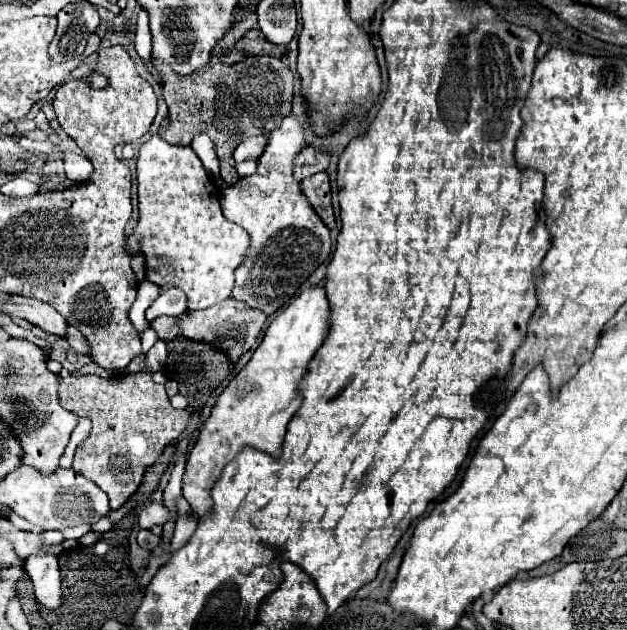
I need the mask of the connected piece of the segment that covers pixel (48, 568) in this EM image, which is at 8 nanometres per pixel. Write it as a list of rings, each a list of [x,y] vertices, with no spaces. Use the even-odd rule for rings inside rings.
[[[29,556],[25,562],[25,570],[31,576],[37,604],[41,604],[47,610],[59,608],[63,600],[63,588],[61,588],[57,558],[55,556]]]

